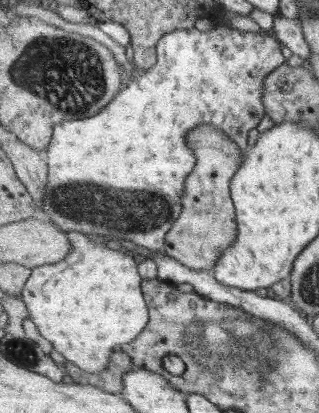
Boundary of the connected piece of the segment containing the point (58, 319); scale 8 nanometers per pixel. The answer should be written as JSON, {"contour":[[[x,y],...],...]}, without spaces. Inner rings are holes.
{"contour":[[[71,231],[69,238],[72,242],[70,255],[64,261],[35,267],[20,297],[40,333],[67,361],[88,373],[106,373],[110,355],[124,344],[134,343],[150,321],[149,303],[141,285],[144,280],[138,275],[139,258],[123,249],[109,249],[93,235]]]}

